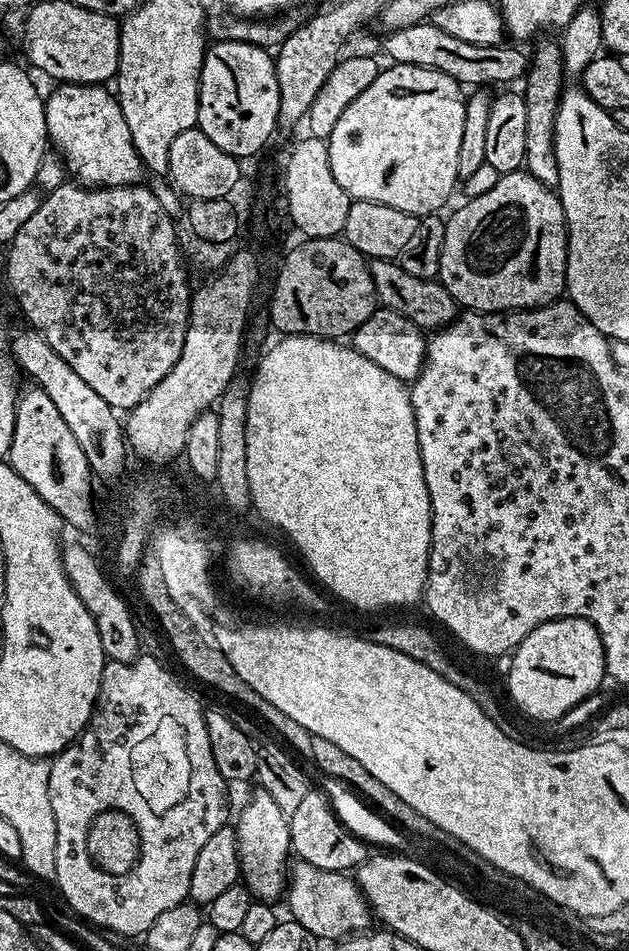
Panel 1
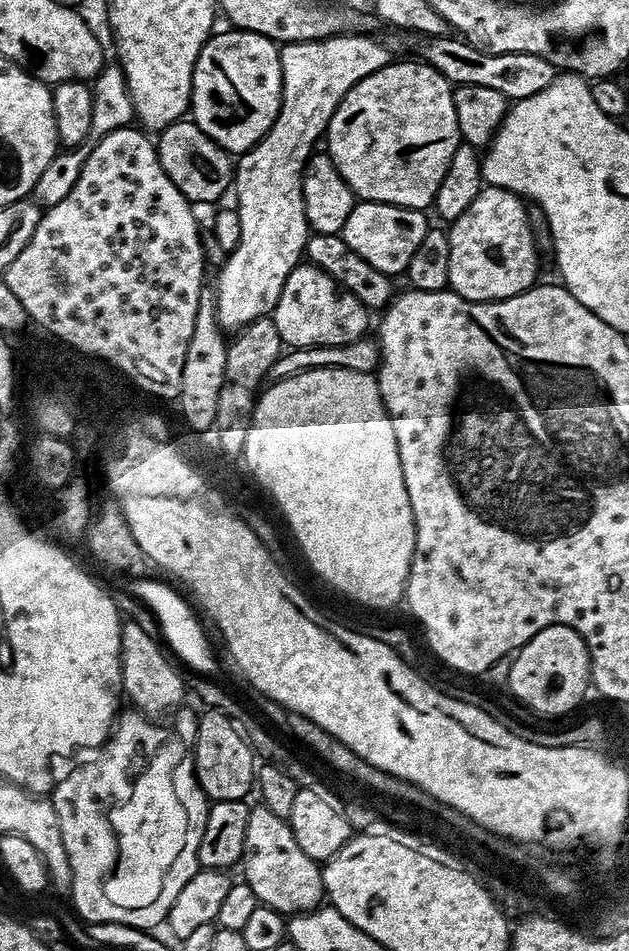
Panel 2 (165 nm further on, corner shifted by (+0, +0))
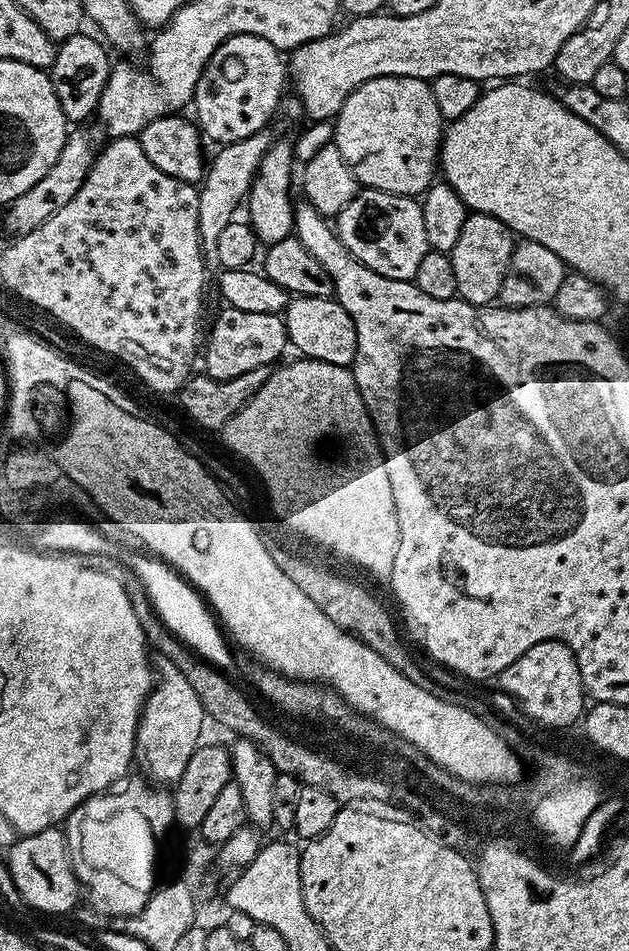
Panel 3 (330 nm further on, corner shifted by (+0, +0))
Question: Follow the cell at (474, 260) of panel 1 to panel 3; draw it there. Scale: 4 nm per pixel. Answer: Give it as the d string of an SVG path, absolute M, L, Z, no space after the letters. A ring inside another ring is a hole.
M472 212L462 226L462 234L450 254L454 278L458 278L458 296L467 304L491 305L500 295L504 276L508 273L514 247L514 233L497 216Z

